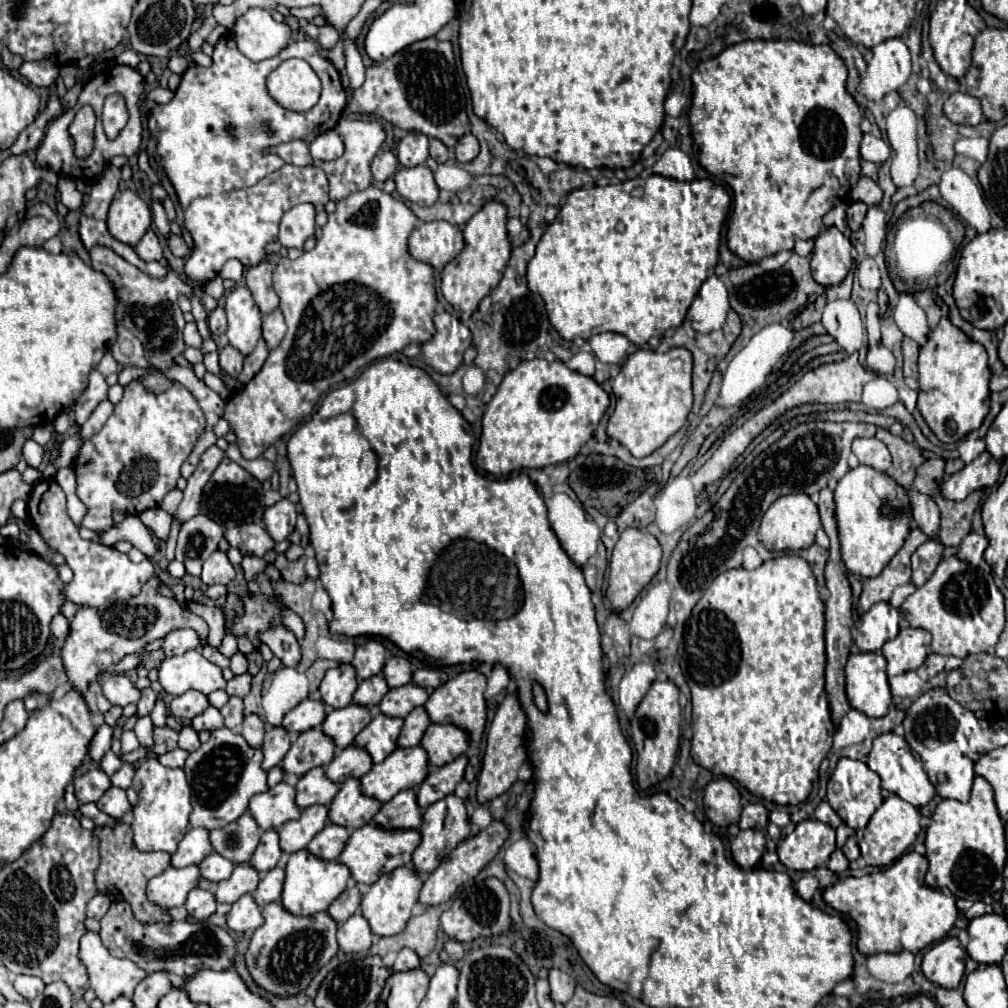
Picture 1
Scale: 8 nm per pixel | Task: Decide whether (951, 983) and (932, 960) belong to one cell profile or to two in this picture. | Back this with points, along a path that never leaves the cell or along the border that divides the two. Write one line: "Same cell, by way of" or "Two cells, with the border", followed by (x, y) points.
Same cell, by way of (947, 976), (945, 959), (938, 951)

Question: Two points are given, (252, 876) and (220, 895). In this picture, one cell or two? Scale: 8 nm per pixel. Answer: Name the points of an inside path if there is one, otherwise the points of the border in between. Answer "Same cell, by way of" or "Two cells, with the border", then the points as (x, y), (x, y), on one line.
Same cell, by way of (235, 893)

